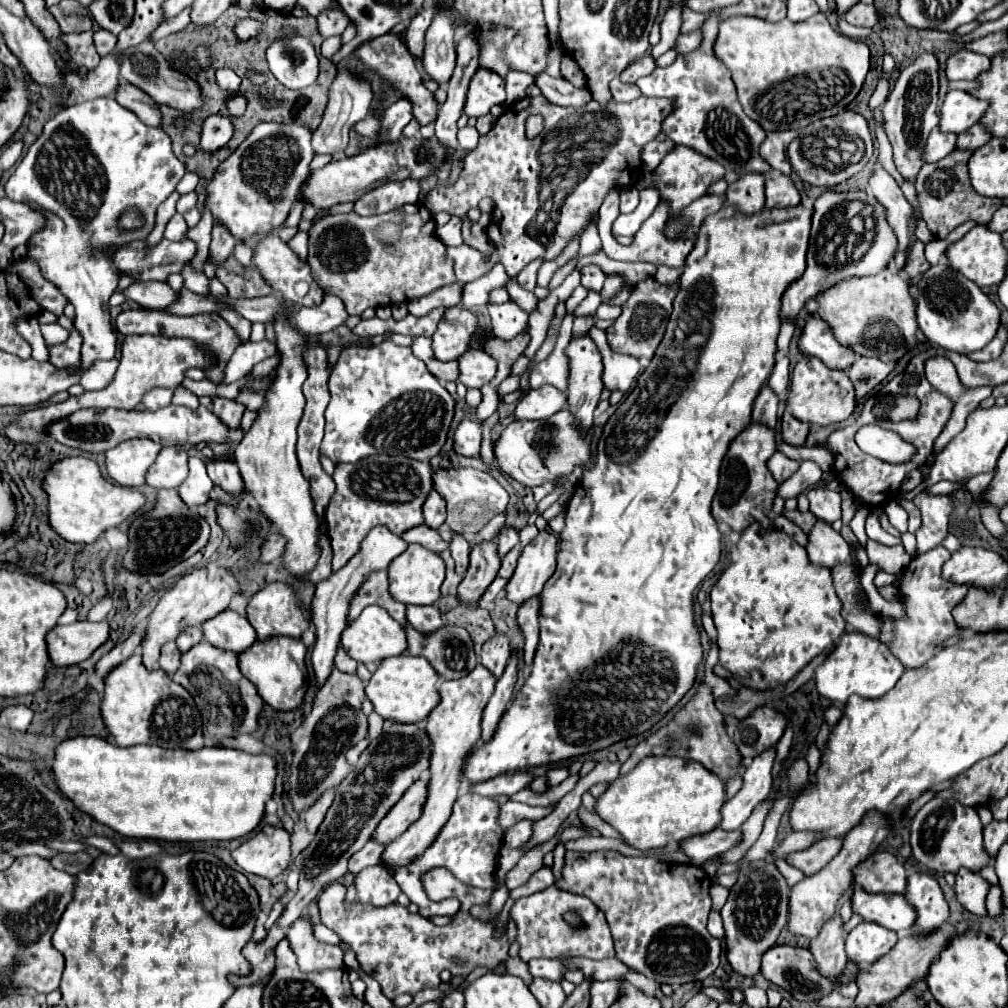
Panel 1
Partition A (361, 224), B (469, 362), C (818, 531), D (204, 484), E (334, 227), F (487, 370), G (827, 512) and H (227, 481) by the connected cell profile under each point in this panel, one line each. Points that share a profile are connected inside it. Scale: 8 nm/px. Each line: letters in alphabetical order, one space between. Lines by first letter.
A E
B F
C
D
G
H

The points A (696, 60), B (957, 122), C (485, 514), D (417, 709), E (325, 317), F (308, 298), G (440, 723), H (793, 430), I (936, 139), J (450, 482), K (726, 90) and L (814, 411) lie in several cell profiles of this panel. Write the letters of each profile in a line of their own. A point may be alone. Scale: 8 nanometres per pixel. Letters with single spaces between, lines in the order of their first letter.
A K
B
C J
D
E
F
G
H
I
L

